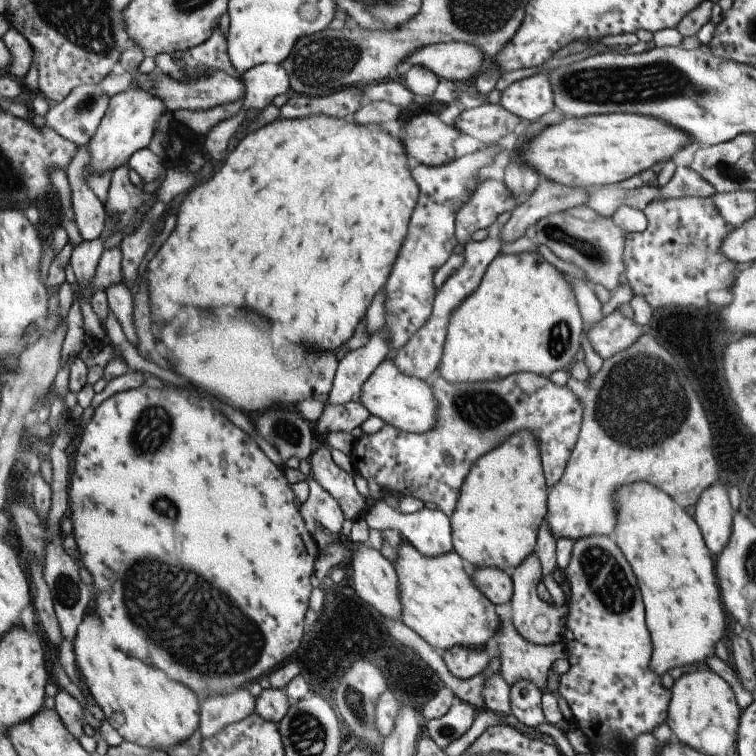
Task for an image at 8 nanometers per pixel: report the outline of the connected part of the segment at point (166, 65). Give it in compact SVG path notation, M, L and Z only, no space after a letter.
M218 28L201 45L181 54L182 64L174 64L170 56L164 53L153 54L155 72L167 76L177 83L197 81L209 76L213 71L221 70L232 78L238 78L226 54L226 40L221 37Z

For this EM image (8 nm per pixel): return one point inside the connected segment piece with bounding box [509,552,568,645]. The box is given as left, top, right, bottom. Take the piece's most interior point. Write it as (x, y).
(536, 622)

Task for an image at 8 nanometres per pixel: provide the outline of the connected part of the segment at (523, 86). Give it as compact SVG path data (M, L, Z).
M539 72L513 82L500 93L499 105L520 120L535 123L555 106L547 74Z

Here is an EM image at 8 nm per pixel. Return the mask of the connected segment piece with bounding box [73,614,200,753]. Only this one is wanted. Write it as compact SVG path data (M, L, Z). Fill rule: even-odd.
M93 614L84 616L75 634L73 654L88 692L113 732L123 741L165 753L187 741L198 731L198 698L164 673L153 672L134 659L125 658L101 634L101 620Z

